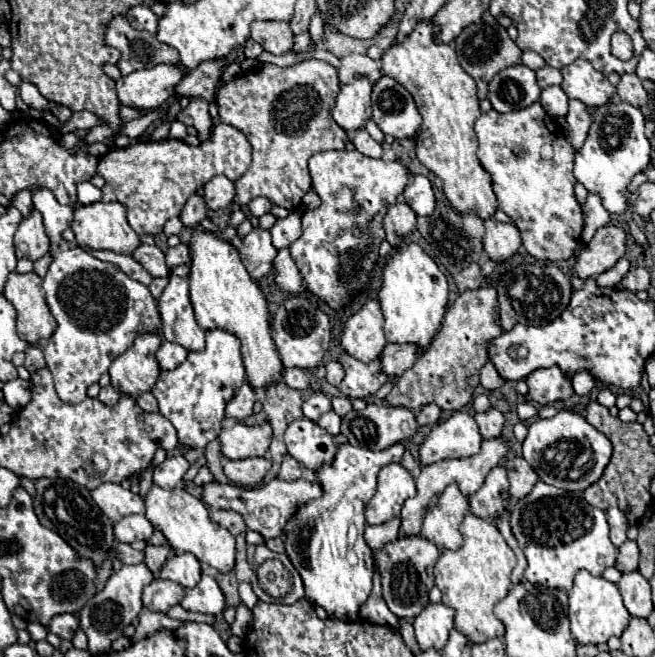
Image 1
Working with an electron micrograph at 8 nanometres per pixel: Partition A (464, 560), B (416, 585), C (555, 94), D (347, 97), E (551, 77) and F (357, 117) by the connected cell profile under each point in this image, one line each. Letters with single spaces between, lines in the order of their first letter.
A
B
C
D F
E

